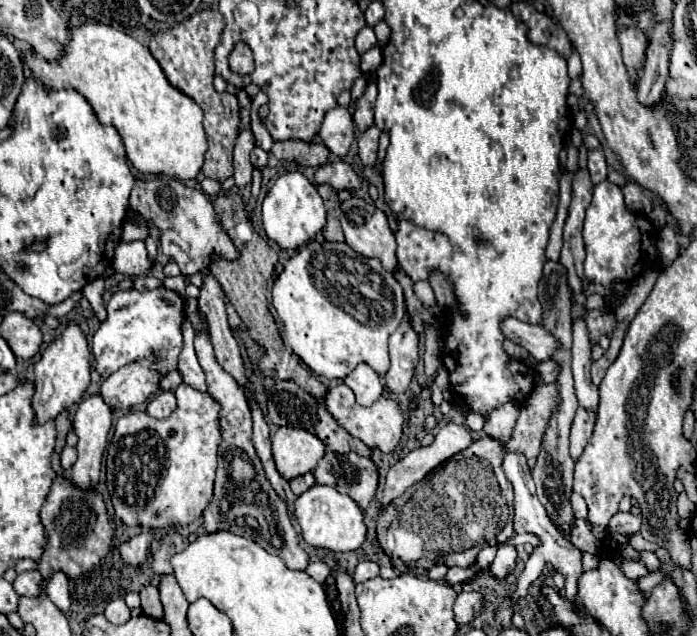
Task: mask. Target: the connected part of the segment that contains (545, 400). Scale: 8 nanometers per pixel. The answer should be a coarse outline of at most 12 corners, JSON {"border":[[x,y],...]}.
{"border":[[555,383],[535,387],[520,406],[513,449],[535,461],[557,403]]}

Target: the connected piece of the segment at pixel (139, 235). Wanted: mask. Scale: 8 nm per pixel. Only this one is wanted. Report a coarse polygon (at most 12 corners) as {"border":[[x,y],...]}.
{"border":[[123,225],[123,241],[145,241],[147,227]]}

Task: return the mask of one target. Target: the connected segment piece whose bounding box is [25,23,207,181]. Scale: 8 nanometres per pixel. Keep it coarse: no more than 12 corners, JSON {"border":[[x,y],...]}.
{"border":[[101,23],[55,63],[25,55],[113,125],[143,175],[195,179],[203,109],[151,51]]}

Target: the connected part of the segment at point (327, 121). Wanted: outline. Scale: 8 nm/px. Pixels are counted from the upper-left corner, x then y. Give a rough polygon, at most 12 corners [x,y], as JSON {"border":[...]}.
{"border":[[349,109],[325,113],[319,137],[343,157],[355,139]]}

